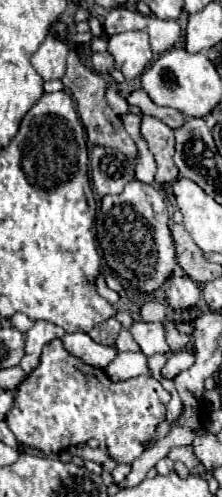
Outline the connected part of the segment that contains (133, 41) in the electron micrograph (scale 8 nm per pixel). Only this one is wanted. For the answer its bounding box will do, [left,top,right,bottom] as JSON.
[108,30,152,80]

